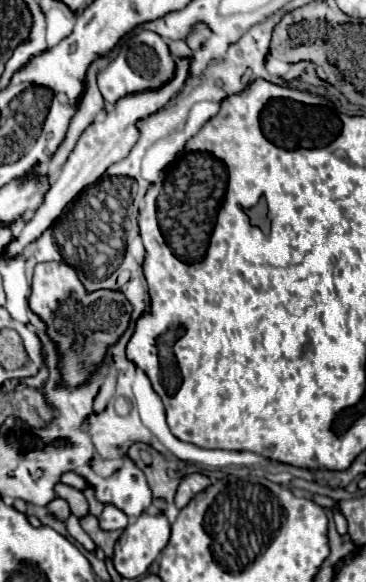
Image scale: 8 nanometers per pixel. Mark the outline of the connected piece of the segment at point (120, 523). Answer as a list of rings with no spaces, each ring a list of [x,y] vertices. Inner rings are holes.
[[[109,503],[109,505],[105,505],[105,509],[103,509],[101,517],[99,517],[99,523],[101,523],[103,529],[113,531],[113,529],[125,529],[129,519],[127,519],[127,515],[119,507]]]

